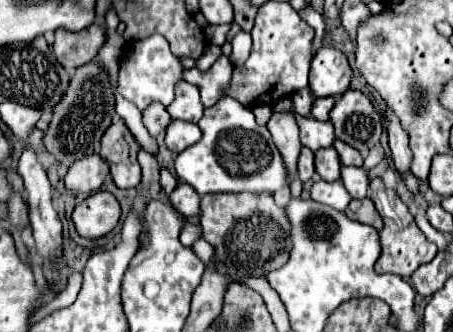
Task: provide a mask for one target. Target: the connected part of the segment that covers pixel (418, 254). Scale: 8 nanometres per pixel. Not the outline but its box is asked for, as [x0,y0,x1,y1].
[372,179,436,277]

